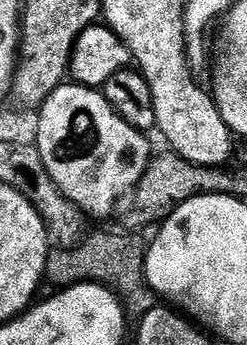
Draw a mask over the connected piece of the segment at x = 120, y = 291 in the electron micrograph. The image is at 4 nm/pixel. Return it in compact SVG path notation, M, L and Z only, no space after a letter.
M99 231L88 234L75 247L64 247L55 249L47 257L46 278L52 279L56 288L69 287L73 283L101 283L104 287L110 287L116 295L123 298L126 306L135 308L136 316L141 317L159 305L158 296L153 294L150 285L147 284L147 257L145 254L145 243L138 239L138 234L123 233L127 235L110 235L107 231Z

